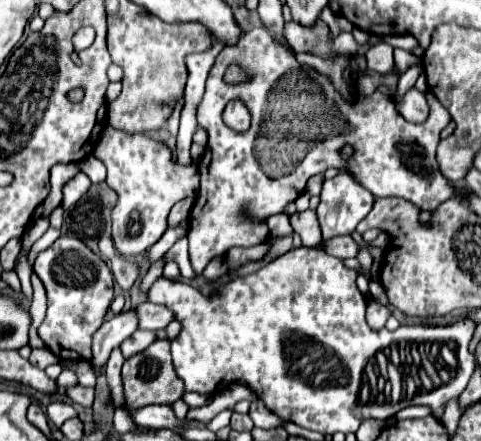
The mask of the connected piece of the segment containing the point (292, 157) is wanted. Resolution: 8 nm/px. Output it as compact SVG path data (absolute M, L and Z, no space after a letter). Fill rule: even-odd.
M253 29L239 39L237 47L225 47L215 65L209 71L207 87L203 101L197 109L199 125L209 133L209 143L205 155L199 161L199 175L201 175L201 189L199 197L193 205L189 215L189 259L193 271L197 275L203 273L205 265L215 255L225 255L225 251L233 245L251 247L265 243L269 237L267 225L257 219L265 219L273 213L283 213L285 205L295 201L303 191L309 177L323 173L327 167L337 167L349 171L365 189L369 189L375 197L403 197L409 199L419 209L437 209L441 203L453 197L455 189L451 181L441 173L437 161L437 143L439 133L443 127L451 123L449 111L437 101L433 93L427 93L427 103L431 107L429 119L425 123L409 123L399 115L393 105L393 99L375 91L371 97L363 99L355 95L355 103L349 105L341 99L341 95L333 89L327 77L317 75L313 69L299 65L295 53L287 49L279 39L271 37L267 29ZM231 65L239 65L247 69L249 79L243 83L227 83L225 71ZM231 99L243 99L253 115L251 129L247 133L237 133L229 129L221 121L221 109ZM345 143L353 145L355 157L351 161L343 161L337 155L337 149Z

